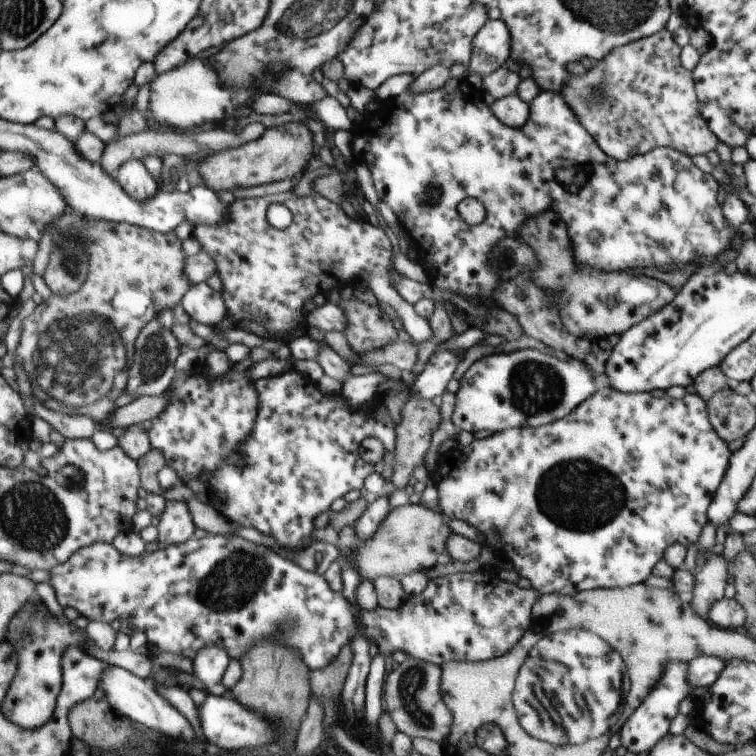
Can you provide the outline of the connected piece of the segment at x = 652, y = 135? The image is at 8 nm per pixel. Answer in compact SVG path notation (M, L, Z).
M665 29L644 39L612 48L609 54L596 61L582 75L569 75L564 87L557 94L580 124L596 139L601 152L616 161L645 154L655 147L669 147L687 156L705 155L709 150L715 150L719 140L707 128L698 111L699 103L693 92L692 72L683 69L679 61L679 46L671 40L671 34Z

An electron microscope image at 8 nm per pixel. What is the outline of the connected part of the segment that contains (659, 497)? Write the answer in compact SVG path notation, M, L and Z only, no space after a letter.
M603 385L559 420L539 427L513 427L505 431L496 431L491 436L473 439L466 446L456 445L438 455L432 483L438 490L438 503L441 513L449 519L468 522L476 528L497 555L511 562L513 569L521 578L527 578L530 586L541 595L555 593L571 596L581 591L598 588L626 587L641 584L653 576L653 568L665 560L669 545L683 544L687 548L697 540L705 522L705 510L708 510L715 492L719 490L721 478L728 468L733 446L726 444L717 436L715 429L707 422L708 408L697 393L685 393L682 398L674 399L666 394L655 398L649 393L622 393L611 386Z

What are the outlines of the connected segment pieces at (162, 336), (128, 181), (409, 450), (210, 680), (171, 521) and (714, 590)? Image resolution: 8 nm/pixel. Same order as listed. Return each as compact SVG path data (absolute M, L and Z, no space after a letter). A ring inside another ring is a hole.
M152 320L147 327L141 331L140 338L136 342L136 354L129 365L130 379L127 386L127 393L139 397L160 397L165 395L179 374L175 370L175 360L181 354L179 340L173 336L171 330L163 328L159 320Z
M131 159L122 164L115 177L129 196L135 197L138 201L154 197L160 190L158 182L139 159Z
M409 388L409 398L401 410L401 422L396 426L394 442L394 465L390 481L397 490L407 489L407 480L413 468L423 462L423 455L431 442L431 433L437 429L440 419L438 408L431 403L430 399L419 400L413 397L412 390Z
M216 644L207 645L193 660L193 675L205 686L221 683L231 659L226 648Z
M166 501L165 510L160 516L158 529L160 537L157 542L161 549L182 545L191 539L197 527L188 503Z
M706 553L705 560L694 574L694 587L687 598L693 610L705 620L712 604L723 597L723 588L729 582L731 566L722 554Z

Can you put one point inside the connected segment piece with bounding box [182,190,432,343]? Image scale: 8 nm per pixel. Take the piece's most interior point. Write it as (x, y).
(268, 273)

